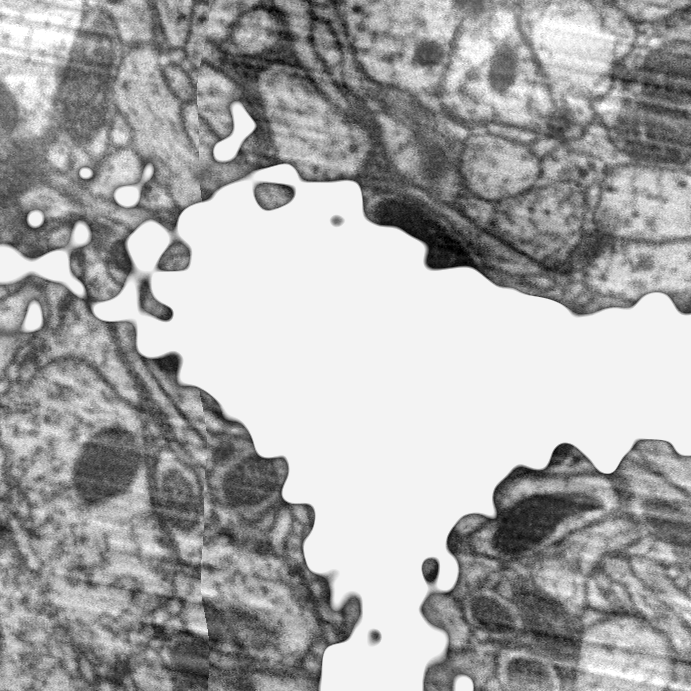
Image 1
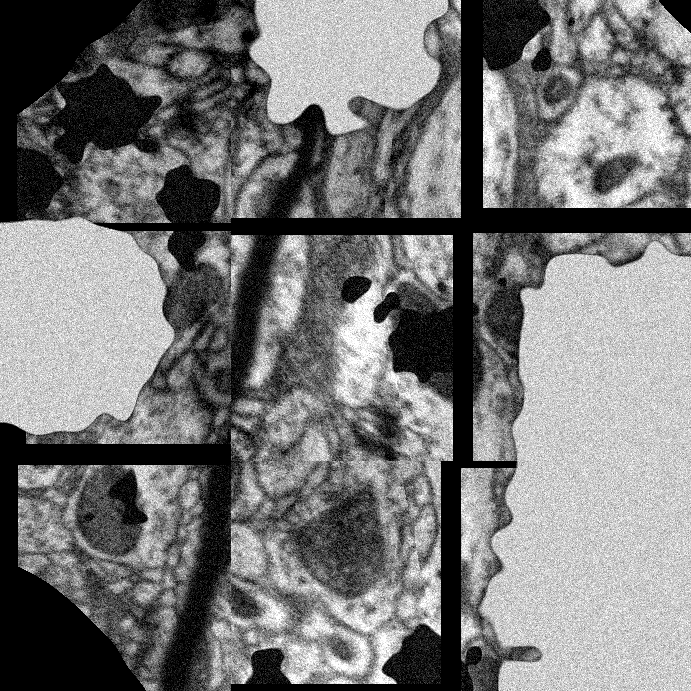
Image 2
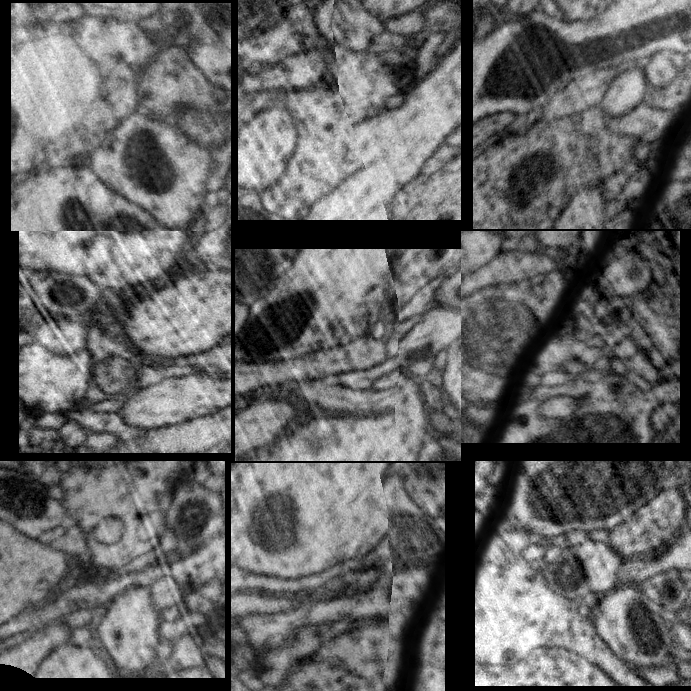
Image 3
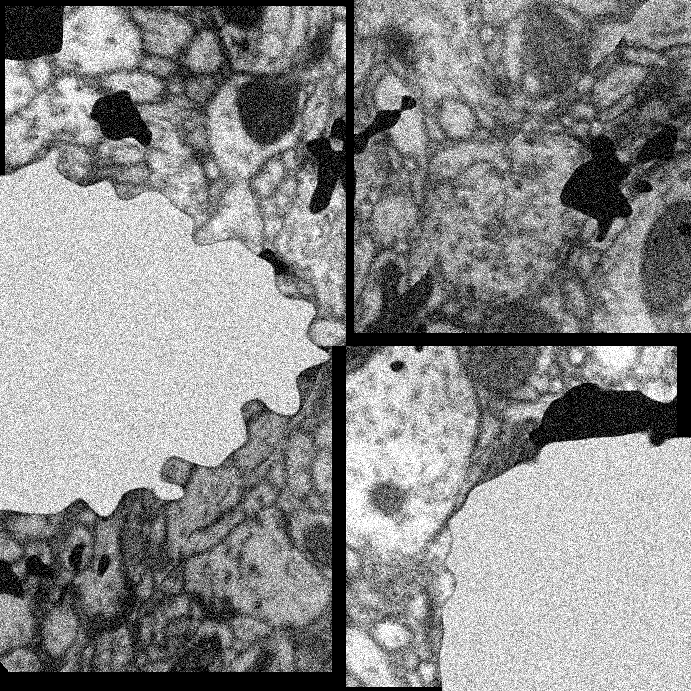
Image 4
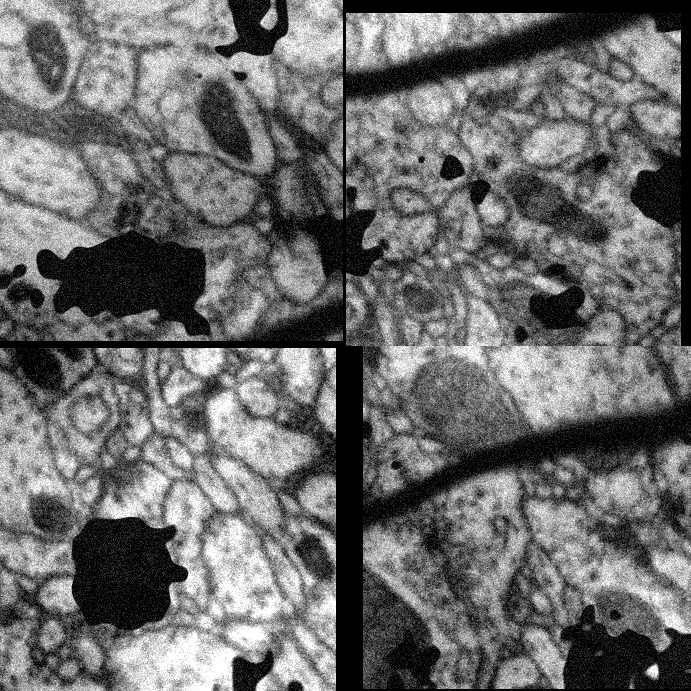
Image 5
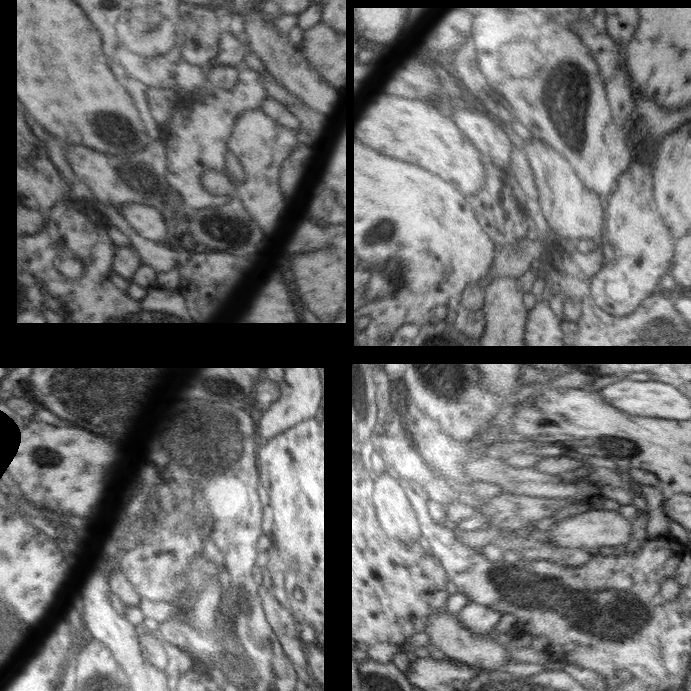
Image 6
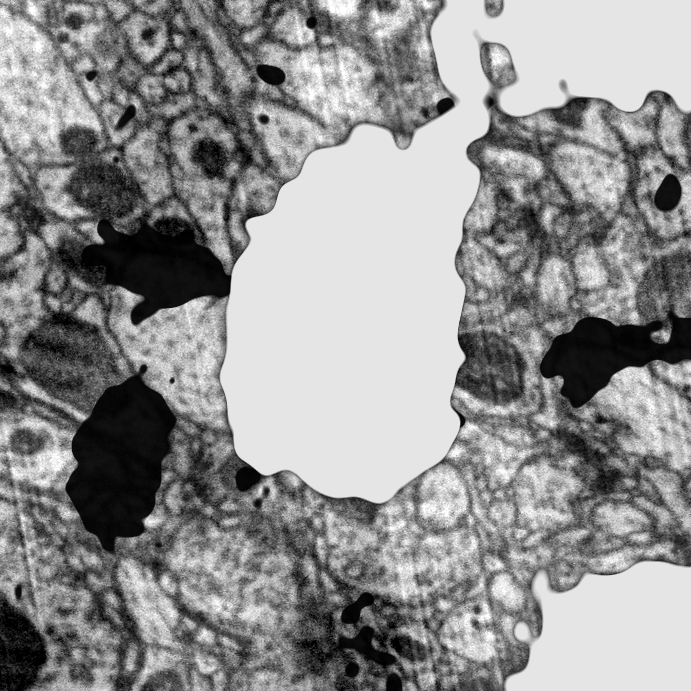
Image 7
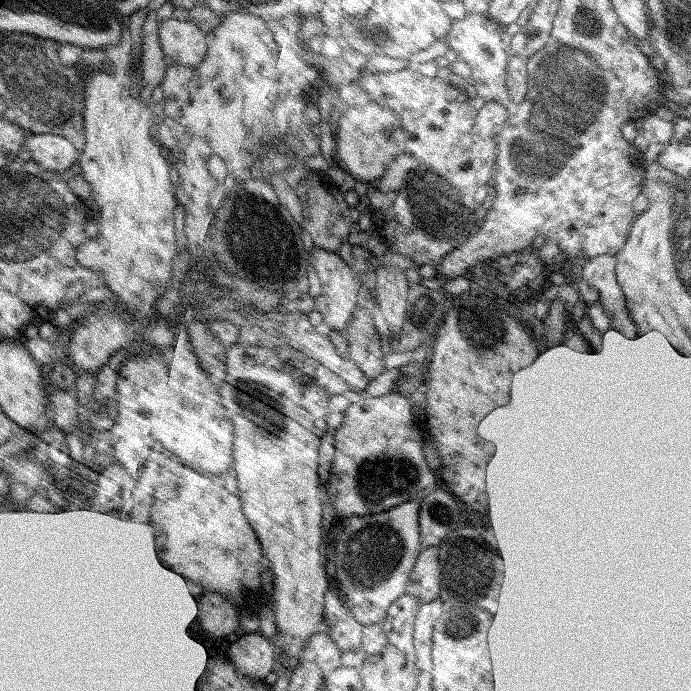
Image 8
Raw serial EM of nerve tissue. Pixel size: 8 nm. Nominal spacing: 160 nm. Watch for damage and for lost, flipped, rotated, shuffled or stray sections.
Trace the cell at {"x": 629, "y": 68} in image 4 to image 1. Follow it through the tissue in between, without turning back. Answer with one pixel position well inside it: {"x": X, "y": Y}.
{"x": 438, "y": 616}

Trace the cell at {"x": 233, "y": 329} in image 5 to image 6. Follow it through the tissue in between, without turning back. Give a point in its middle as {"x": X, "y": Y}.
{"x": 657, "y": 339}

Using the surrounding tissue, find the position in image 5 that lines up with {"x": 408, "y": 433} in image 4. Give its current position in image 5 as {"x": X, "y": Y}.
{"x": 593, "y": 405}

